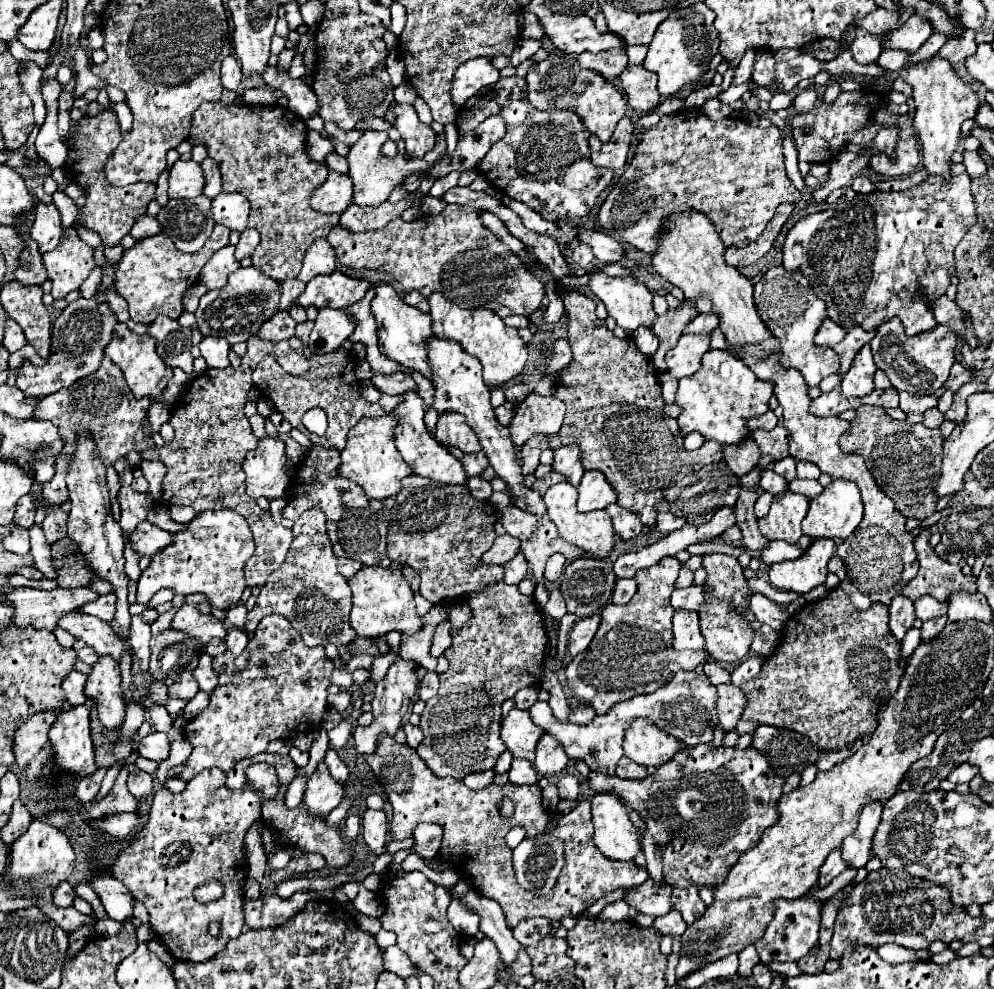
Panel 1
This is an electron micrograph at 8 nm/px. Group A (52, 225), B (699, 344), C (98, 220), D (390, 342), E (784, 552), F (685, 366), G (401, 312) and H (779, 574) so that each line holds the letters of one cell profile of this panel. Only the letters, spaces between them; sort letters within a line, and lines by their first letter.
A
B F
C
D G
E
H

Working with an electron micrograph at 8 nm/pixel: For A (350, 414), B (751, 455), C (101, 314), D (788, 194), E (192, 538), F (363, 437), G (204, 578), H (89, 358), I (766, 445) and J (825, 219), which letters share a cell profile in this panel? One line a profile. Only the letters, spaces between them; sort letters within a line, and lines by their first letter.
A
B
C H
D
E G
F
I
J

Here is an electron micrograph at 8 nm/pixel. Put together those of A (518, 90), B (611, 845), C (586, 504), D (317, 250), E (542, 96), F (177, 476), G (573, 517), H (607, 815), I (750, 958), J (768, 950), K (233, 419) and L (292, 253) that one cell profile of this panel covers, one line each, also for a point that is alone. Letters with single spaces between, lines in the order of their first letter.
A
B H
C
D
E
F K
G
I
J
L

